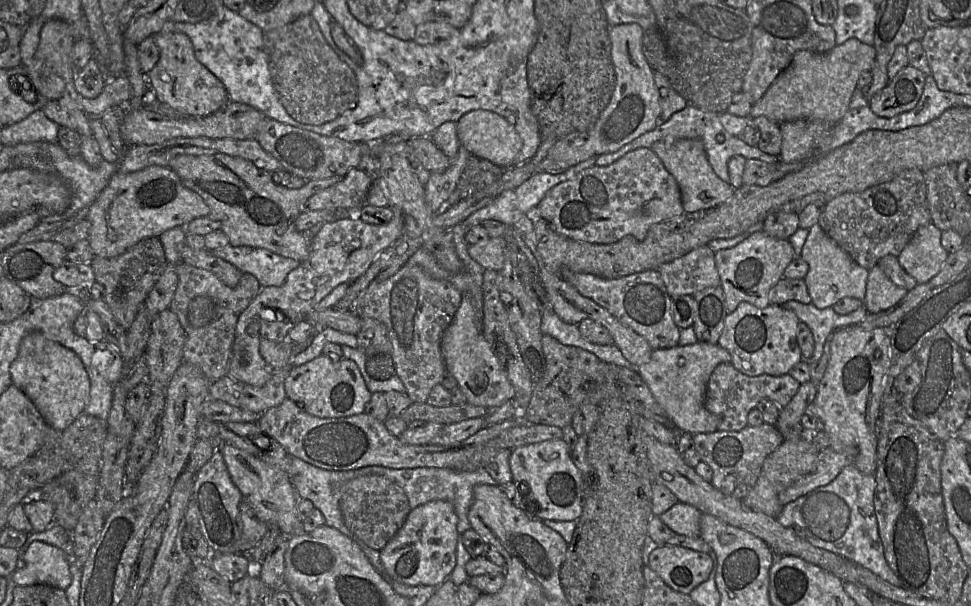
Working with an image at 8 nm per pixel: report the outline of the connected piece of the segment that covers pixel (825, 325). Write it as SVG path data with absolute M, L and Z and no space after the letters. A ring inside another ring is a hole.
M790 300L782 306L792 310L798 319L806 323L812 331L814 352L809 361L820 359L827 338L832 337L836 330L855 325L868 314L863 305L846 315L836 313L832 307L819 309L812 303L804 304L795 300Z

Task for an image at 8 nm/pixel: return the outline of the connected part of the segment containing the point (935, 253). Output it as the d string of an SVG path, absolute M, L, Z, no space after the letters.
M933 223L921 226L898 256L900 265L918 284L933 278L949 255L941 245L941 236Z

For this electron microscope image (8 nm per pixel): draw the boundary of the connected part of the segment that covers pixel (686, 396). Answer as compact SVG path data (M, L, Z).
M697 341L694 344L653 349L649 361L638 366L638 372L676 430L691 434L707 433L717 431L719 424L719 418L704 405L707 382L719 364L728 362L731 362L731 355L719 344Z

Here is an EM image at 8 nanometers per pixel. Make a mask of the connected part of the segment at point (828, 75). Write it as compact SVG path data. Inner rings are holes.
M850 38L825 53L797 51L789 66L769 86L765 94L753 104L750 117L765 116L780 124L796 119L813 119L837 124L850 109L850 101L857 89L862 72L872 69L876 57L873 46Z

